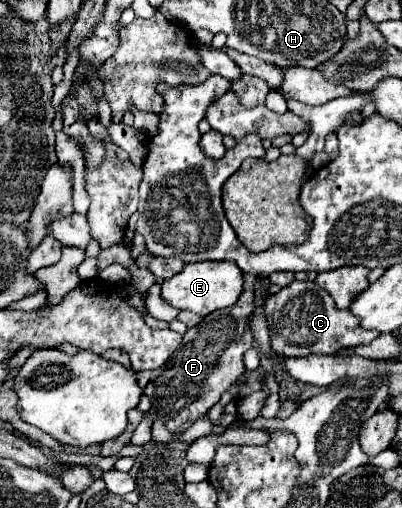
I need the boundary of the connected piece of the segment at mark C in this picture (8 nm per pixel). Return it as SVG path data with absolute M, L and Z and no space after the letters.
M291 282L281 288L277 294L271 294L265 304L265 316L269 320L271 346L277 354L283 356L301 356L301 354L335 354L343 348L355 348L369 344L379 336L379 332L363 330L361 320L351 314L351 310L339 310L329 296L315 282Z

